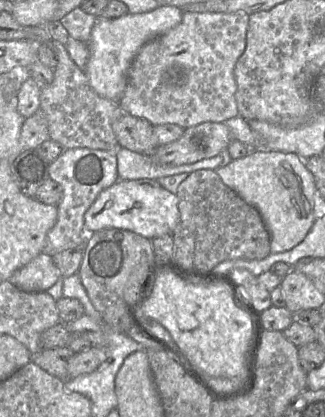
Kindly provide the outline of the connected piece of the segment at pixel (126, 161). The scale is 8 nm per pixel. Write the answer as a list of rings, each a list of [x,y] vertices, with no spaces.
[[[126,148],[117,150],[117,173],[119,180],[153,179],[192,173],[198,170],[216,170],[222,164],[221,155],[181,166],[159,165],[152,156],[142,155]]]

